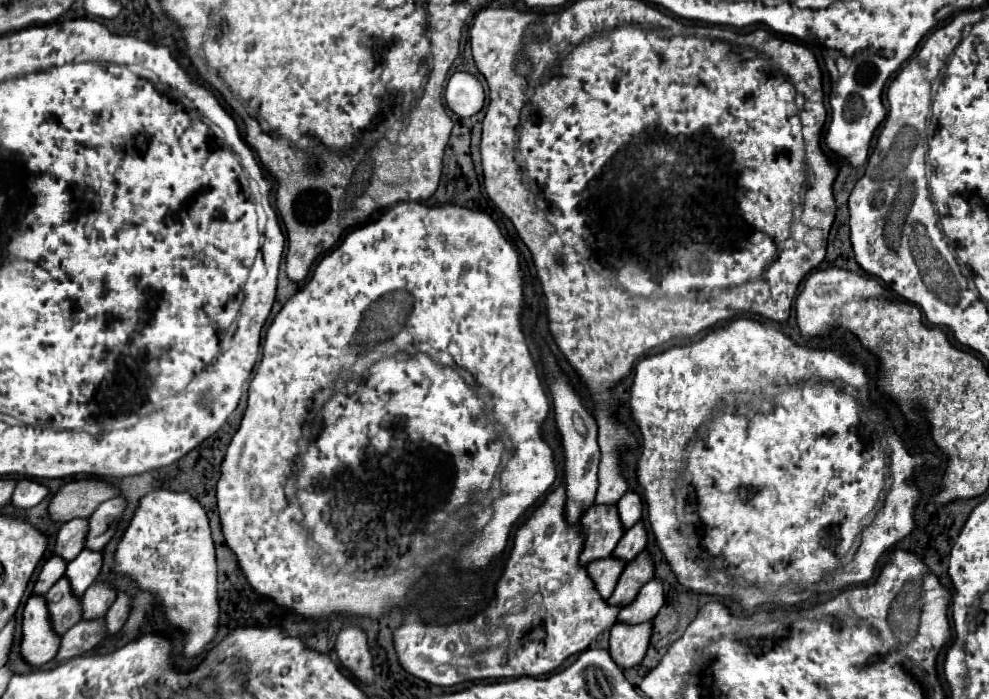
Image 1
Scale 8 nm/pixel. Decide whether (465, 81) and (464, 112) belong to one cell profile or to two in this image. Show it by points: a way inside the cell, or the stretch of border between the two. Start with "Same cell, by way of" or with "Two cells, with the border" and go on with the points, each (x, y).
Same cell, by way of (471, 103)

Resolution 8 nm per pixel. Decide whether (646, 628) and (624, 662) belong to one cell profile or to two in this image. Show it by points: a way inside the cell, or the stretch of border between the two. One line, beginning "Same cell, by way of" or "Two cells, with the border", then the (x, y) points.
Same cell, by way of (634, 656)

